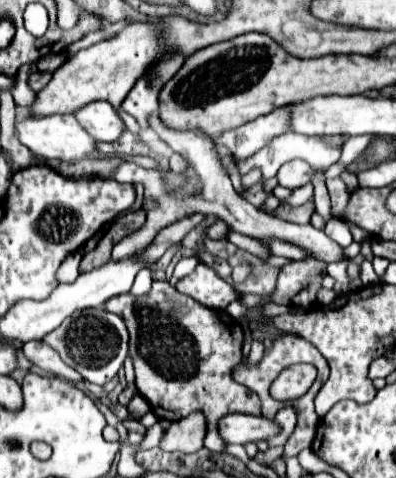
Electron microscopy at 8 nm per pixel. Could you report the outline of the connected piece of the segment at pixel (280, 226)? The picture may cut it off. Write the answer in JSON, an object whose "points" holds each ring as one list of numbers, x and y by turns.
{"points":[[151,115,149,117,149,125,157,131,157,135,179,155,183,155,183,159,187,161,187,185,183,187,183,191,175,191,175,193,167,193,165,189,161,189,161,173,156,169,145,169,137,164,125,162,117,171,115,171,115,181,119,183,143,183,144,198,143,209,147,211,147,223,135,231,133,235,125,237,123,241,119,241,113,247,113,255,111,261,123,261,127,259,131,253,135,253,137,249,147,247,153,237,157,235,159,229,183,219,183,217,191,217,199,211,207,211,207,215,215,215,221,221,225,221,233,231,249,235,249,237,279,237,285,241,291,241,295,245,301,245,303,249,307,249,315,259,323,261,323,263,333,263,333,261,341,261,345,259,341,255,341,247,331,241,321,229,315,229,313,225,297,225,297,223,289,223,283,219,277,219,269,213,259,211,257,207,253,207,249,201,245,201,231,185,231,179,227,177,225,169,221,167,219,161,219,153,217,147,213,143,213,139,209,135,205,135,203,131,191,129,191,131,177,131,167,127,159,115]]}

